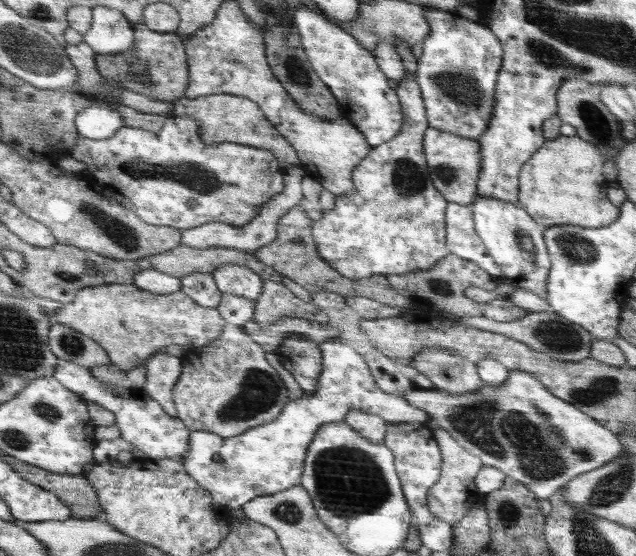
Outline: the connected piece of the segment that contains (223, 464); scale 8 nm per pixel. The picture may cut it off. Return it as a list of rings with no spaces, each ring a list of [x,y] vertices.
[[[342,338],[322,342],[320,352],[322,370],[316,392],[305,394],[300,400],[289,401],[274,421],[228,438],[208,431],[191,432],[190,453],[180,461],[187,473],[212,495],[214,502],[230,509],[240,509],[256,497],[299,485],[307,450],[314,442],[317,428],[329,422],[346,421],[352,410],[380,416],[388,423],[424,423],[427,420],[425,411],[411,406],[403,396],[380,390],[366,358],[350,348]]]

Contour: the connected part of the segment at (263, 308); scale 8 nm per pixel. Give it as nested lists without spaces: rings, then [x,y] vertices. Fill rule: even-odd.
[[[272,280],[263,281],[263,291],[256,303],[252,320],[262,323],[264,327],[282,317],[308,318],[314,322],[328,322],[324,311],[310,303],[303,302],[282,283]]]

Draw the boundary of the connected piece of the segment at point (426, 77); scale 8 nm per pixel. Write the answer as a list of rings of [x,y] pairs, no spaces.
[[[422,7],[430,34],[422,42],[423,53],[414,72],[423,91],[427,121],[430,128],[478,139],[487,132],[494,112],[495,88],[503,67],[503,43],[492,26],[474,22],[464,13]]]

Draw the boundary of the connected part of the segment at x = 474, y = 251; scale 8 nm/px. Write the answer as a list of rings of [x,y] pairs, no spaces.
[[[449,203],[446,210],[446,231],[446,245],[449,252],[475,263],[501,281],[505,280],[506,275],[502,268],[496,264],[475,229],[474,211],[470,211],[467,206],[460,203]]]

